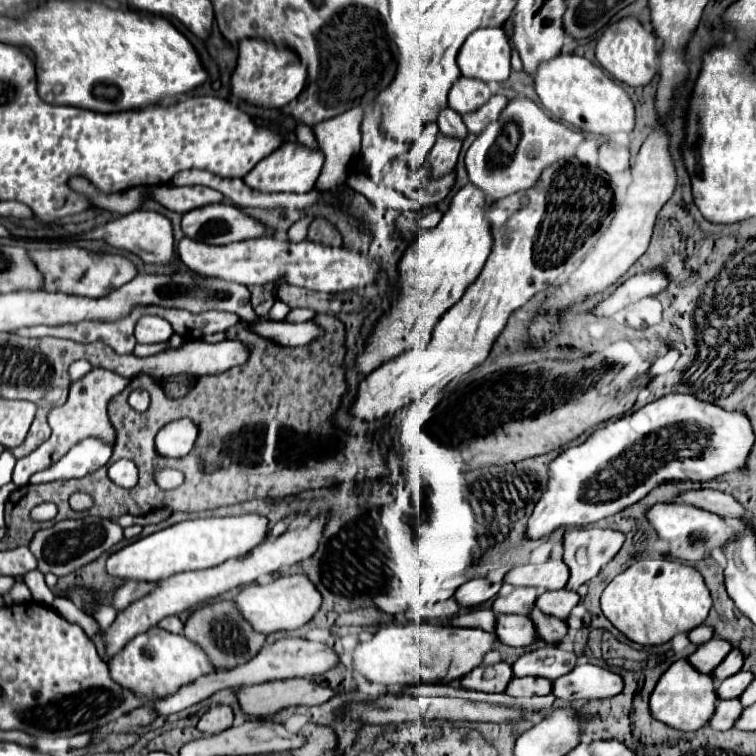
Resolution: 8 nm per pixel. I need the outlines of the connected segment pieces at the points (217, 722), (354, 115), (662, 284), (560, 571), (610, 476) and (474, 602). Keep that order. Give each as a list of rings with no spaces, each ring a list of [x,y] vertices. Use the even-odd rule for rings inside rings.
[[[215,706],[201,716],[197,730],[203,734],[219,734],[231,726],[233,726],[233,710],[229,706]]]
[[[357,106],[357,108],[351,108],[335,118],[329,118],[325,122],[319,122],[313,126],[313,134],[319,142],[319,148],[321,152],[325,154],[325,164],[323,164],[323,170],[321,170],[321,176],[317,180],[317,190],[329,190],[333,186],[339,186],[339,184],[345,184],[347,180],[347,164],[359,154],[361,150],[361,120],[363,120],[363,106]]]
[[[661,270],[637,274],[637,276],[629,278],[627,282],[623,282],[609,298],[605,298],[593,310],[593,314],[597,314],[597,316],[613,316],[615,312],[625,308],[627,304],[631,304],[631,302],[635,302],[639,298],[647,298],[647,296],[653,296],[653,294],[661,292],[663,288],[667,288],[667,284],[669,284],[667,276]]]
[[[549,558],[543,564],[525,564],[505,574],[503,582],[513,586],[533,586],[543,590],[561,590],[569,578],[569,568],[563,560]]]
[[[667,394],[629,416],[605,422],[587,438],[587,442],[583,442],[581,446],[567,448],[551,462],[549,486],[529,518],[527,536],[541,538],[559,526],[593,524],[639,502],[655,486],[669,480],[707,482],[725,472],[739,470],[741,466],[745,466],[753,442],[755,436],[751,424],[747,416],[741,416],[741,412],[727,412],[719,406],[701,402],[699,398],[689,394]]]
[[[473,578],[473,580],[465,582],[465,584],[461,584],[461,586],[455,590],[453,598],[455,598],[461,606],[465,606],[465,608],[473,608],[473,606],[479,606],[479,604],[483,604],[485,600],[497,596],[499,588],[501,588],[501,584],[491,584],[491,582],[485,580],[485,578]]]

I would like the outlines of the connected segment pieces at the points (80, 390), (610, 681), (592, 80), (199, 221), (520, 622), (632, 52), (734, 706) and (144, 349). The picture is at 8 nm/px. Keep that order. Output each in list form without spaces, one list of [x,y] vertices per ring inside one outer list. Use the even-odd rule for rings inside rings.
[[[93,368],[91,374],[87,374],[83,380],[71,384],[67,402],[49,412],[49,426],[53,430],[51,438],[47,442],[43,442],[37,450],[33,450],[29,456],[17,460],[15,472],[13,472],[13,482],[17,486],[25,486],[29,482],[31,474],[45,470],[47,466],[57,462],[57,458],[65,456],[69,446],[73,446],[73,442],[79,442],[81,438],[97,436],[97,438],[105,438],[105,442],[115,442],[115,430],[107,416],[107,404],[113,396],[121,394],[121,390],[125,390],[129,386],[129,382],[131,380],[125,376],[119,376],[119,374],[102,368]]]
[[[593,664],[575,666],[573,672],[553,680],[553,694],[567,702],[613,698],[623,690],[623,678]]]
[[[577,54],[557,56],[539,66],[533,76],[535,90],[541,98],[541,104],[559,120],[601,136],[611,136],[617,132],[631,132],[635,128],[635,108],[629,94],[621,88],[619,82],[609,78],[599,66],[581,58]]]
[[[217,202],[207,204],[195,210],[189,210],[183,216],[183,232],[191,240],[205,244],[231,244],[247,238],[259,238],[265,234],[275,234],[269,226],[247,216],[233,204]]]
[[[495,614],[497,636],[507,646],[529,646],[535,642],[535,626],[529,616],[521,614]]]
[[[623,18],[611,24],[603,36],[597,40],[595,56],[599,64],[619,82],[627,86],[647,86],[655,74],[659,72],[657,66],[657,52],[655,52],[655,36],[647,32],[635,18]]]
[[[739,698],[733,700],[719,700],[717,710],[713,714],[713,718],[709,720],[709,726],[713,730],[729,730],[735,726],[735,720],[741,716],[743,712],[743,704],[739,702]]]
[[[137,344],[135,350],[133,350],[133,354],[139,356],[139,358],[145,358],[145,356],[159,354],[163,348],[165,348],[165,344]]]

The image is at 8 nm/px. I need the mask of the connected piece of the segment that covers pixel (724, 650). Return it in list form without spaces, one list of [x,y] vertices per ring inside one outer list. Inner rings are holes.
[[[711,638],[709,642],[701,644],[687,660],[701,672],[707,672],[711,674],[719,664],[721,660],[731,652],[731,642],[729,640],[723,640],[723,638]]]

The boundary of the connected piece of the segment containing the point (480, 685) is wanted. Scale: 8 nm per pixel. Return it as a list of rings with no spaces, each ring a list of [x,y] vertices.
[[[507,662],[497,664],[481,664],[467,676],[459,680],[459,686],[465,690],[479,690],[479,692],[505,692],[505,686],[513,678],[513,670]]]

